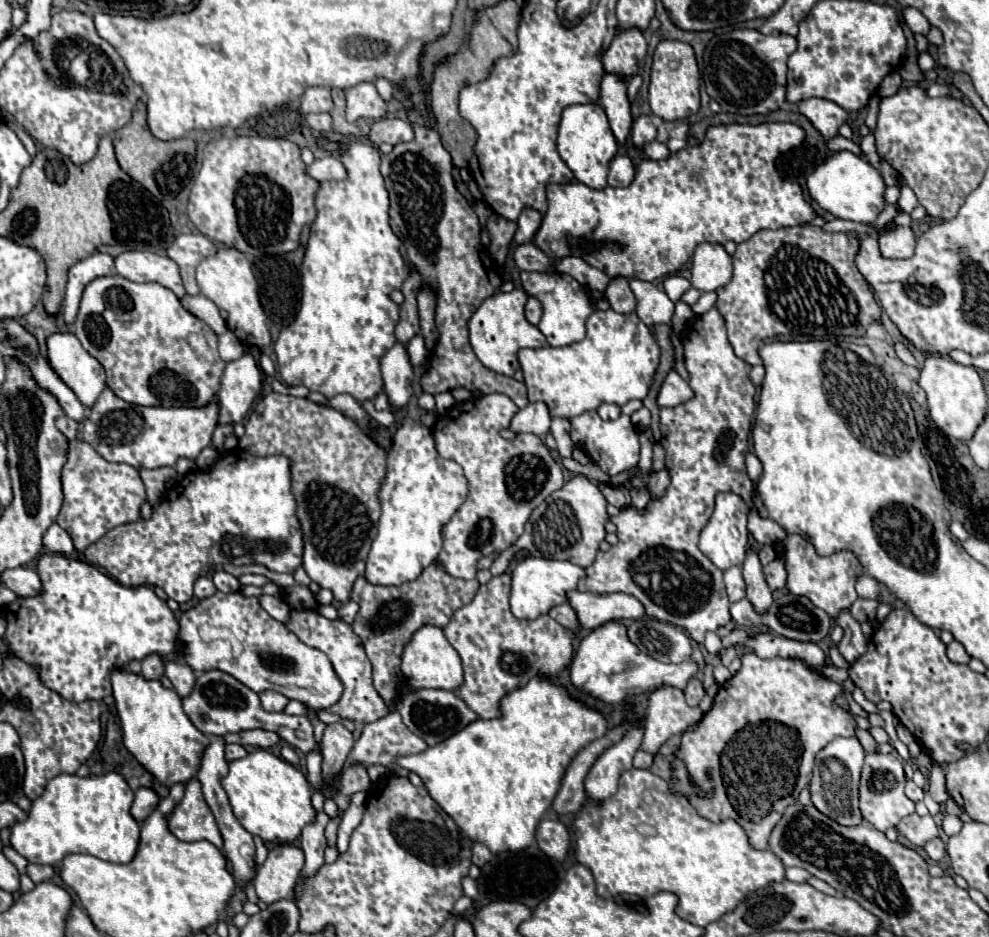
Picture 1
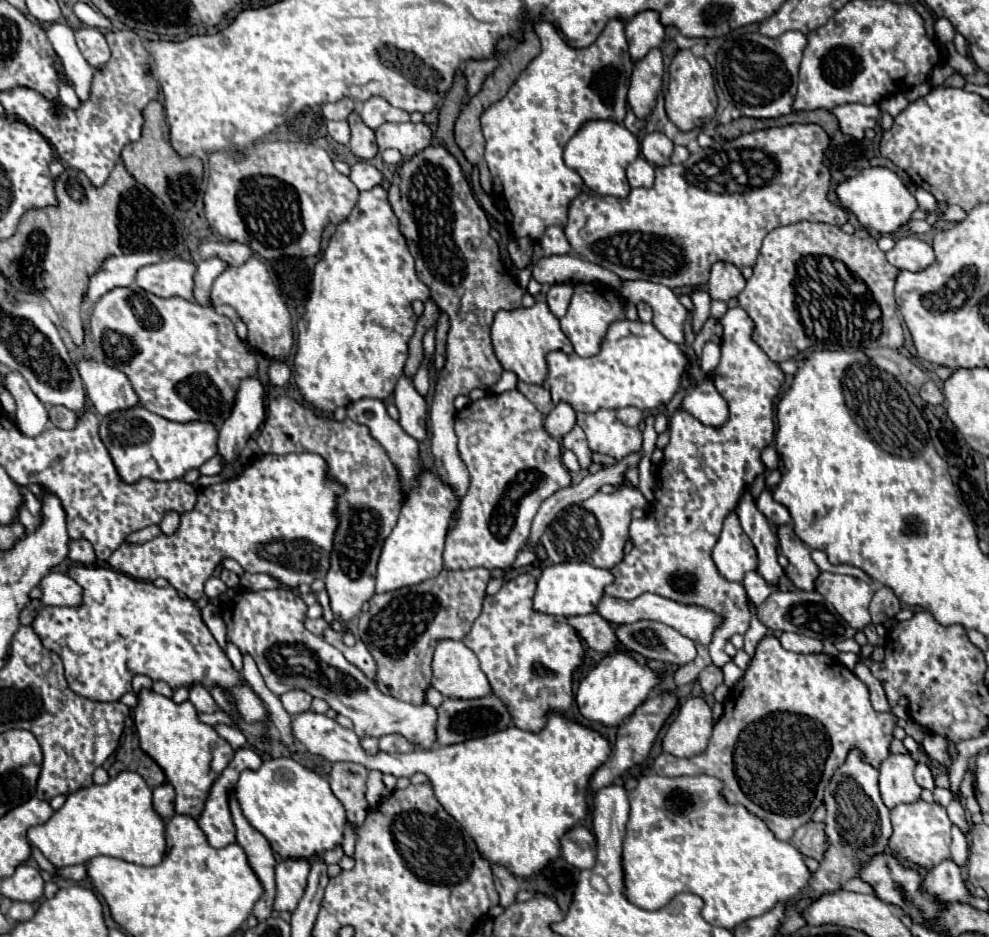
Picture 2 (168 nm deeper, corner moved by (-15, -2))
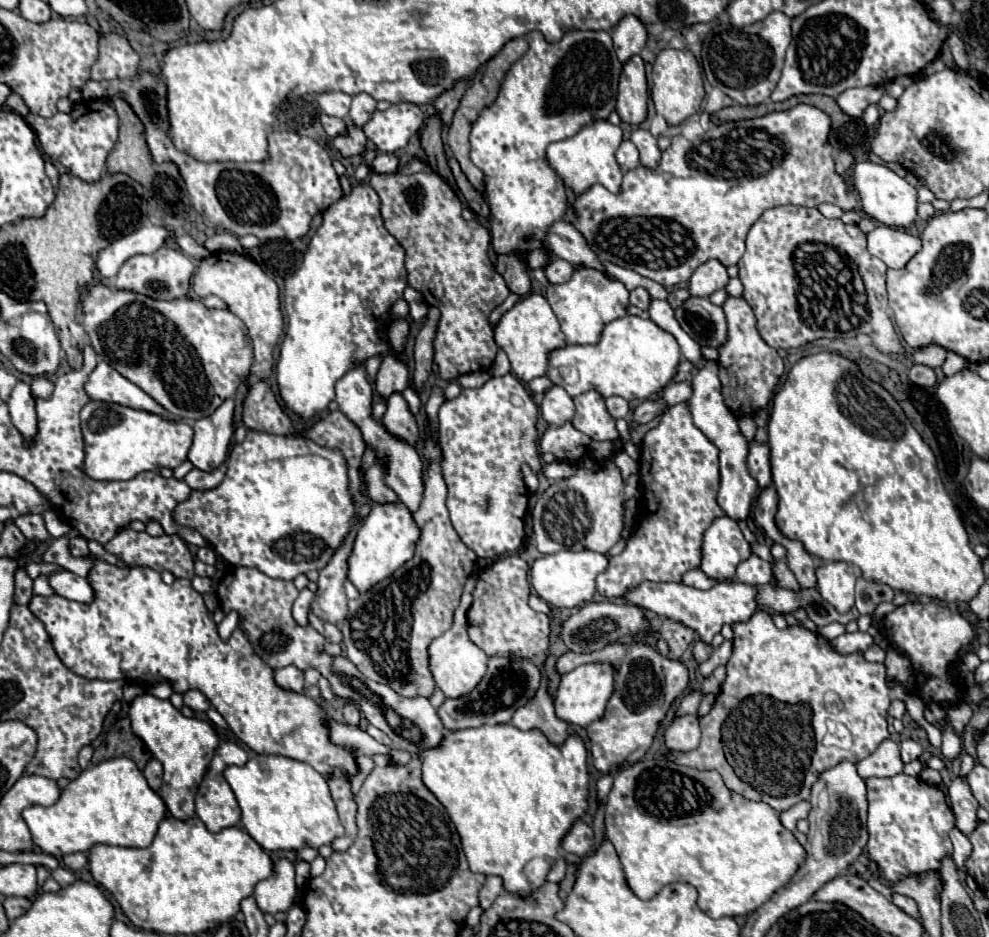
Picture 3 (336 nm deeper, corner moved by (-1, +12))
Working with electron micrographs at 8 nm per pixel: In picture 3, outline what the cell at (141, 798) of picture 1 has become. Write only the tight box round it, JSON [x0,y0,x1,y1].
[143,758,163,792]

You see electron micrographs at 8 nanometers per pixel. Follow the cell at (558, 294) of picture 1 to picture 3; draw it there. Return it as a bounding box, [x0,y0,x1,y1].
[545,266,629,344]

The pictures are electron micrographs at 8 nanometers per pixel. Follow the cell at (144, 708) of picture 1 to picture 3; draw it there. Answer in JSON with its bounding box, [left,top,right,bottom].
[129,694,219,820]

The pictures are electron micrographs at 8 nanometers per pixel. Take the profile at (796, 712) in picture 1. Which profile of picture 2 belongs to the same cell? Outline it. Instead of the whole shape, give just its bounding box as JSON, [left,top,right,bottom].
[653,634,897,842]

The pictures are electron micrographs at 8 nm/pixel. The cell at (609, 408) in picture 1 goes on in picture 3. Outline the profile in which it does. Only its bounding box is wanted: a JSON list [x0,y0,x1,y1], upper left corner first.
[607,396,629,418]

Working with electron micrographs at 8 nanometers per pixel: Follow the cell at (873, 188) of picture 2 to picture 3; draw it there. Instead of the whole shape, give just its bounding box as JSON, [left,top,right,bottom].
[853,160,917,228]

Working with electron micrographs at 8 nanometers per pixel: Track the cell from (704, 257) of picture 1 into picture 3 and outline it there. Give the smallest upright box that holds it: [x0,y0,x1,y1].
[689,260,729,298]

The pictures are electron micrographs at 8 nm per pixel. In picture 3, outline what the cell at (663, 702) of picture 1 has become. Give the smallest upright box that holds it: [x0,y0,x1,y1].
[663,714,701,752]

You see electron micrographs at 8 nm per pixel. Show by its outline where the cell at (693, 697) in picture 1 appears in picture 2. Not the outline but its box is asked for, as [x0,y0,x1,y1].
[699,664,723,694]

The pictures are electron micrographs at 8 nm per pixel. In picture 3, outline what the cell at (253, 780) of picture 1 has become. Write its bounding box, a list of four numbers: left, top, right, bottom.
[223,754,345,852]

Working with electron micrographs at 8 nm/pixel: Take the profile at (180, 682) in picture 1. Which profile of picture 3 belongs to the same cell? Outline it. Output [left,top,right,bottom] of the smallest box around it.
[183,690,211,712]

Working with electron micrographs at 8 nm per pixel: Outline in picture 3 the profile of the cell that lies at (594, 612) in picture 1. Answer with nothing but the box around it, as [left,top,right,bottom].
[623,582,757,644]

